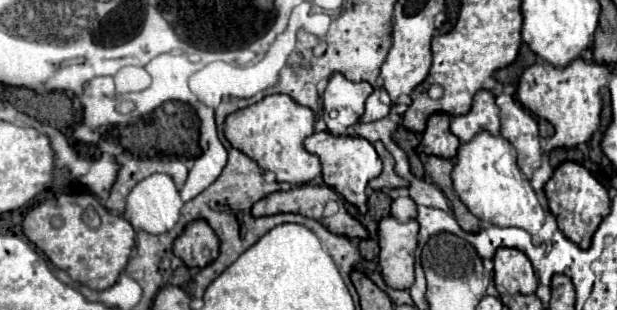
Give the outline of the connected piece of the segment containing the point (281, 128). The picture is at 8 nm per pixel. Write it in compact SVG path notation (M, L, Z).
M272 94L264 100L230 114L224 122L226 140L248 158L252 158L262 170L276 174L278 182L306 184L320 174L320 162L316 156L306 152L304 140L314 134L314 112L296 104L286 94Z

